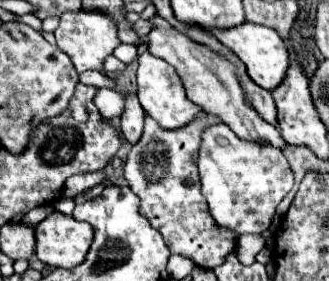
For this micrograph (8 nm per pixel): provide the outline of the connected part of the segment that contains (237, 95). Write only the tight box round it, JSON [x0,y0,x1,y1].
[147,16,287,150]

